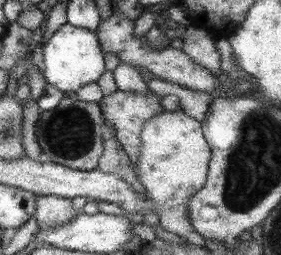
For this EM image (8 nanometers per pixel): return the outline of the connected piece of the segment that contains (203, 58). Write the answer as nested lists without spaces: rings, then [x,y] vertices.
[[[189,25],[181,27],[181,51],[194,64],[200,65],[203,69],[216,73],[220,69],[220,57],[214,47],[214,38],[210,37],[205,30]]]

